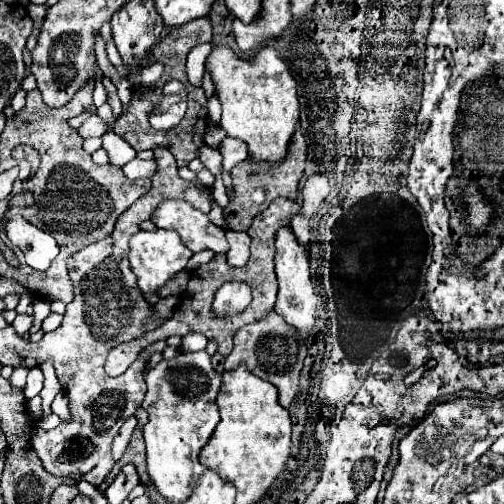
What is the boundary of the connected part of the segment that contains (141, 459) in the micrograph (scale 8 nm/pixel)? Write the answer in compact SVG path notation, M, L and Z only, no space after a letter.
M139 409L137 413L135 413L135 417L139 419L139 423L137 423L137 427L135 427L135 431L133 431L133 435L131 435L131 443L129 443L129 447L125 449L125 453L123 453L123 457L115 463L115 469L109 473L109 477L107 477L107 481L103 481L97 489L99 491L105 491L109 485L111 485L111 481L113 481L113 477L121 471L121 467L123 465L127 465L127 463L133 463L135 467L137 467L137 473L139 473L139 479L141 479L141 483L143 485L149 485L151 483L151 477L149 477L149 473L147 473L147 463L145 463L145 441L143 441L143 425L145 425L145 411L143 409Z

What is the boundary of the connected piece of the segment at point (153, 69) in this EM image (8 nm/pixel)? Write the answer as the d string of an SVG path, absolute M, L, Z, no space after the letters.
M153 63L147 69L143 69L139 81L143 81L143 85L147 87L153 87L161 75L163 75L163 63Z

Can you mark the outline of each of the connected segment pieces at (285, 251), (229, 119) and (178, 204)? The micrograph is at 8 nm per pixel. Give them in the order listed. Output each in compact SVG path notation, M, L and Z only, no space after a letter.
M289 225L279 227L275 247L277 247L275 273L279 279L279 295L277 295L277 303L273 309L277 315L281 315L285 319L287 325L295 327L299 331L299 335L309 337L315 331L315 305L317 305L317 297L315 297L313 283L311 283L311 273L309 273L309 255L295 241L295 235L291 233Z
M215 47L207 57L207 69L213 75L215 91L223 105L221 129L227 137L241 139L249 147L249 161L253 165L277 165L287 157L291 137L299 123L297 85L279 53L263 47L253 59L239 59L229 47Z
M161 201L151 221L161 229L171 229L179 233L181 241L193 251L213 251L227 253L225 231L209 221L205 213L187 205L185 201Z

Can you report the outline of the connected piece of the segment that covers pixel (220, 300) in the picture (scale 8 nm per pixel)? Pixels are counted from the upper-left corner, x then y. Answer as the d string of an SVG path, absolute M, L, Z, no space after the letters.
M229 281L219 287L213 301L215 317L233 317L243 313L243 309L251 303L251 287L245 281Z

